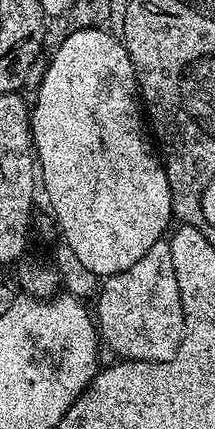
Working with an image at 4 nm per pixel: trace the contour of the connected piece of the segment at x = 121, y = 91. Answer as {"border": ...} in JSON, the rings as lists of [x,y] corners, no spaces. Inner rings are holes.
{"border":[[[97,28],[94,30],[75,30],[74,32],[70,32],[63,38],[61,42],[55,47],[56,51],[52,54],[52,59],[48,62],[48,67],[44,70],[44,75],[40,78],[40,87],[36,90],[36,103],[33,101],[30,106],[30,125],[32,128],[32,148],[36,152],[36,161],[38,163],[38,178],[42,183],[42,190],[48,193],[48,202],[52,205],[52,212],[50,212],[51,217],[54,219],[55,225],[58,227],[60,225],[60,234],[62,237],[63,245],[68,246],[72,249],[76,255],[78,256],[78,261],[83,264],[86,268],[90,268],[90,272],[94,272],[96,274],[97,279],[103,280],[105,278],[109,278],[110,276],[114,276],[118,272],[126,272],[126,268],[130,268],[130,264],[135,264],[136,261],[142,260],[142,256],[146,256],[146,252],[150,252],[150,248],[154,248],[154,244],[158,241],[161,241],[165,237],[166,231],[169,229],[168,221],[173,221],[174,218],[174,207],[172,204],[172,189],[170,188],[170,184],[168,183],[168,172],[165,166],[165,163],[161,161],[159,157],[156,158],[152,155],[152,146],[153,143],[149,141],[147,142],[144,139],[144,126],[146,130],[146,122],[142,117],[142,102],[138,97],[138,87],[136,84],[136,73],[134,72],[134,68],[130,64],[130,56],[126,52],[126,48],[124,47],[123,41],[119,37],[116,38],[112,34],[107,34],[107,29]]]}

